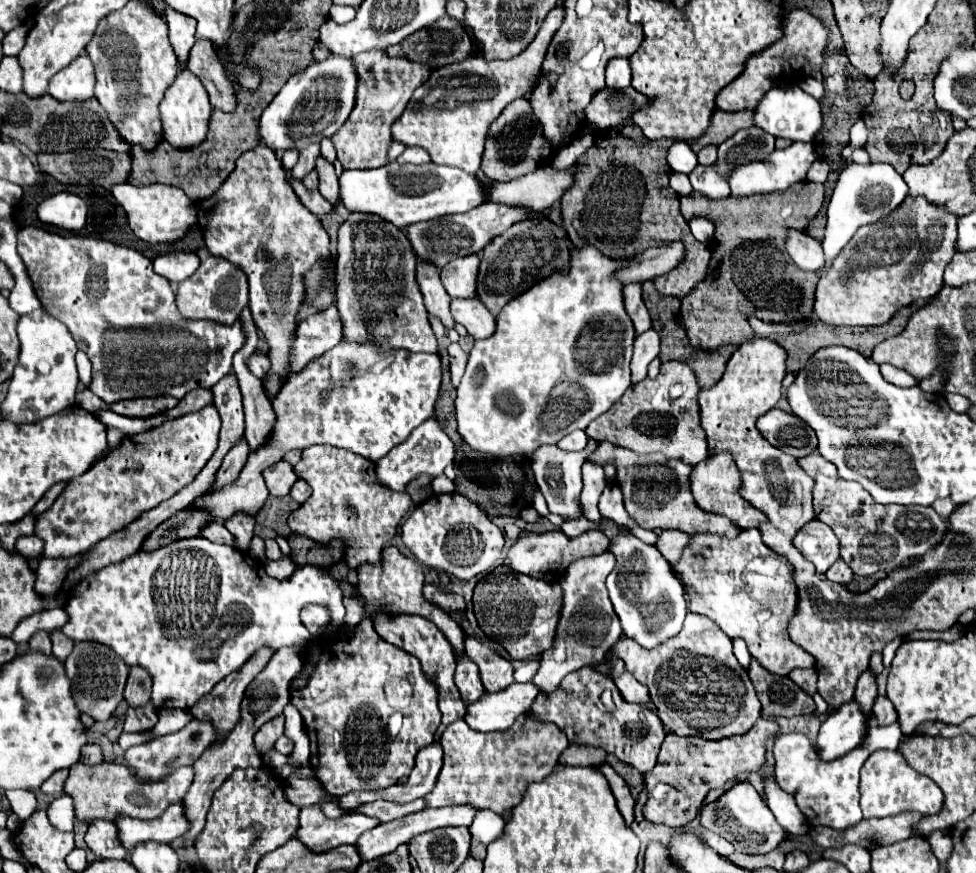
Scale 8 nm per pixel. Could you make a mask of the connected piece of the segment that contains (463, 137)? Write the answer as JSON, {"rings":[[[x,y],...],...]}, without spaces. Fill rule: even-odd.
{"rings":[[[556,6],[540,26],[532,44],[516,58],[506,62],[488,62],[482,56],[470,56],[458,64],[436,70],[428,82],[416,88],[404,114],[392,124],[392,138],[404,146],[424,148],[432,162],[478,172],[488,126],[500,116],[506,104],[532,90],[548,44],[564,20],[564,6]]]}

